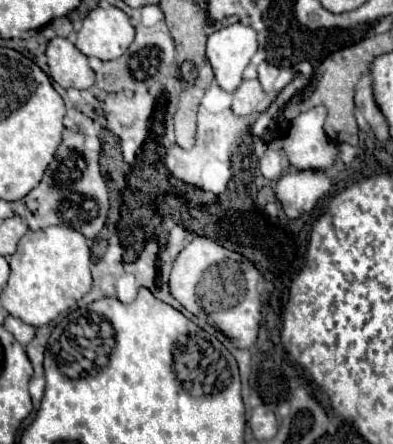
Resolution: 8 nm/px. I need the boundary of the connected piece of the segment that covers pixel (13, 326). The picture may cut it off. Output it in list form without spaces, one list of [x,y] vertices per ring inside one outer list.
[[[7,317],[5,319],[5,323],[3,323],[3,327],[21,343],[21,345],[27,345],[29,341],[31,341],[31,337],[35,335],[35,327],[31,327],[31,325],[27,325],[27,323],[23,323],[21,319],[17,319],[17,317]]]

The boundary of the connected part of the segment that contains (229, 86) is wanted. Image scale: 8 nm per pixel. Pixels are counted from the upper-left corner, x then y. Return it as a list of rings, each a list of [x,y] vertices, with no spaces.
[[[233,23],[209,35],[207,57],[217,83],[225,91],[235,91],[243,81],[243,69],[257,51],[257,31],[243,23]]]

